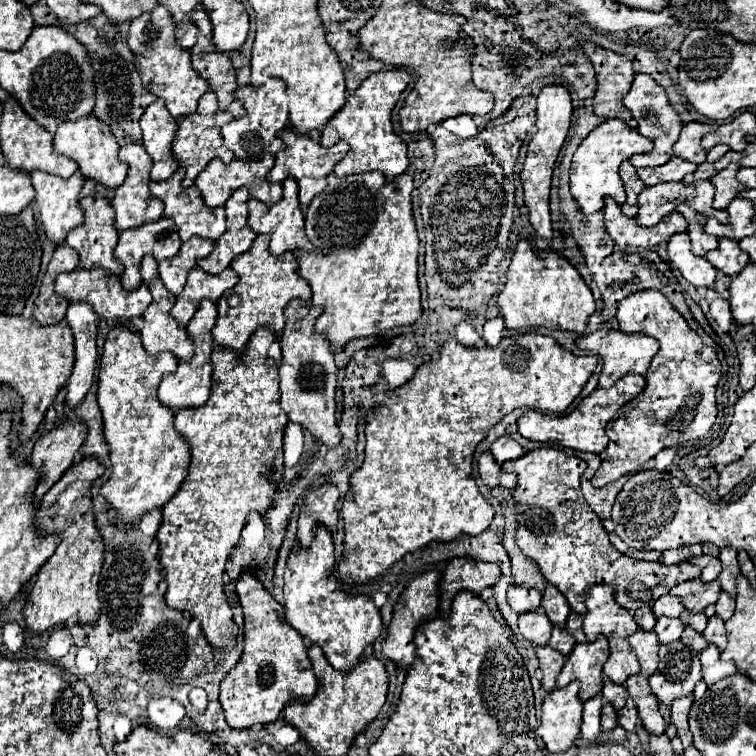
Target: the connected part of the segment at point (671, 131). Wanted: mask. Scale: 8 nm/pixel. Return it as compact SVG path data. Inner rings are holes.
M636 75L632 89L628 91L628 95L624 97L624 105L630 109L630 113L634 115L634 119L638 121L638 131L644 133L644 137L654 141L654 149L650 153L644 155L634 155L630 161L634 167L658 167L670 161L670 157L674 155L672 145L678 141L680 129L682 129L682 119L680 115L674 111L674 107L668 103L668 93L664 87L660 87L650 75Z

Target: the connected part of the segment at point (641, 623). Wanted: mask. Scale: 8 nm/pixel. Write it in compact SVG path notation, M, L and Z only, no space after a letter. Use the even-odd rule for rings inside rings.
M650 607L638 609L638 611L634 613L634 619L636 619L638 627L640 627L640 629L646 629L646 631L652 631L654 625L656 625L656 617L654 617L654 613L652 613Z

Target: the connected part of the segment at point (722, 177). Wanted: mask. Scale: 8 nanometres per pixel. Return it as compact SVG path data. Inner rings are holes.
M730 163L726 169L722 169L720 173L716 173L710 179L716 187L716 197L714 197L714 207L716 209L726 209L730 205L730 201L734 197L738 197L740 191L744 191L744 187L736 179L738 169L740 169L738 163Z

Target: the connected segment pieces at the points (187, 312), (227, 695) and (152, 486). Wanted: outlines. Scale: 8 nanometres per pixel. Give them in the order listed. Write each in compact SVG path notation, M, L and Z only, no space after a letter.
M194 267L188 275L186 287L176 297L176 305L172 307L170 313L180 325L186 325L194 317L202 299L218 301L222 293L232 289L236 283L238 283L238 275L230 267L218 275L210 275L200 267Z
M250 567L242 569L236 593L244 609L244 651L220 685L220 703L228 725L234 729L246 729L276 721L284 705L298 697L314 697L318 679L312 671L304 639L286 623L284 607L264 589Z
M114 327L106 337L98 375L98 405L104 417L104 437L110 445L112 477L104 483L102 495L118 511L122 523L134 523L146 511L168 503L188 475L190 443L176 431L174 411L158 399L162 375L176 371L176 367L176 355L146 353L140 335L128 327Z

